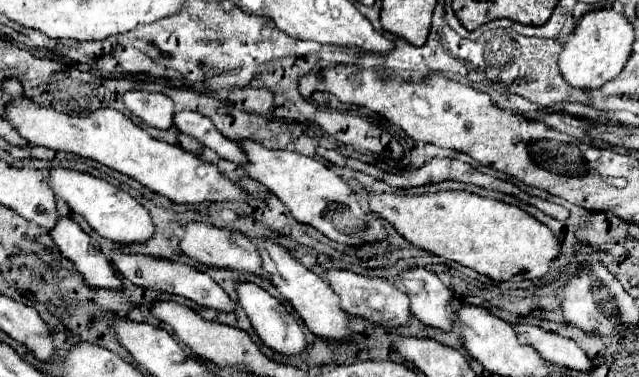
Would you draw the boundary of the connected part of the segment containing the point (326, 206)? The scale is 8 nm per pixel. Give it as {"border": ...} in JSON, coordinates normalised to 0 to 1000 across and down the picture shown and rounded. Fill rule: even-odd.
{"border":[[[374,371],[371,382],[377,382],[387,414],[387,430],[380,435],[387,467],[408,483],[418,504],[424,504],[452,552],[455,573],[465,589],[487,594],[512,631],[543,653],[581,647],[587,637],[603,631],[603,605],[593,573],[571,568],[559,541],[552,504],[502,424],[452,398],[421,398],[399,371]]]}

